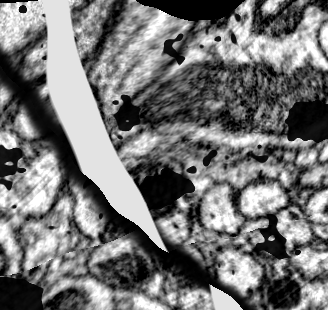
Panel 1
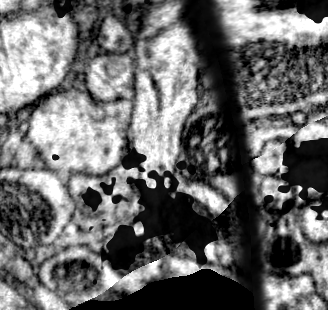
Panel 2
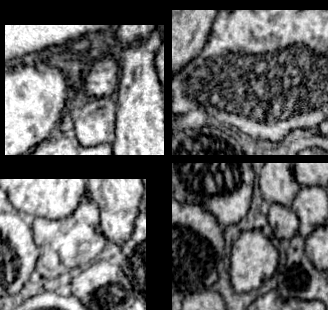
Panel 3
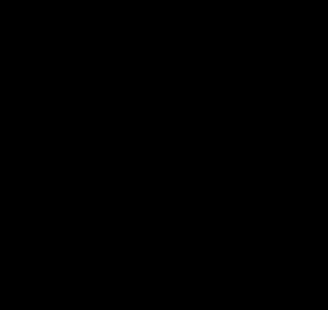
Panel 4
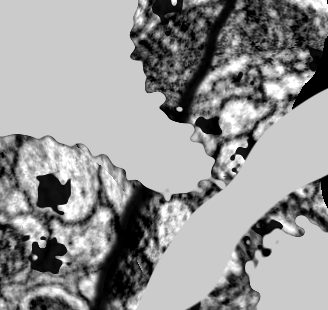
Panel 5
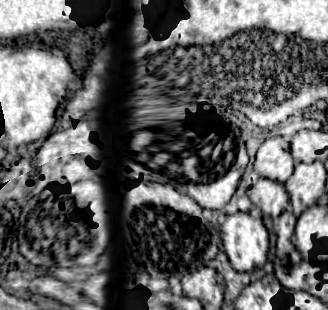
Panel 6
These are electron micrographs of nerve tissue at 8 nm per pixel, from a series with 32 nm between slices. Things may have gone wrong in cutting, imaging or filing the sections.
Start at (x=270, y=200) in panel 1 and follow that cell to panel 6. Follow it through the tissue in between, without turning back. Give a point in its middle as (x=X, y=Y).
(x=309, y=146)

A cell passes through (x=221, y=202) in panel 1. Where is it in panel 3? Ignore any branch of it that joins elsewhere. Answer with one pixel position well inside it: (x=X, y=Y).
(x=277, y=185)

